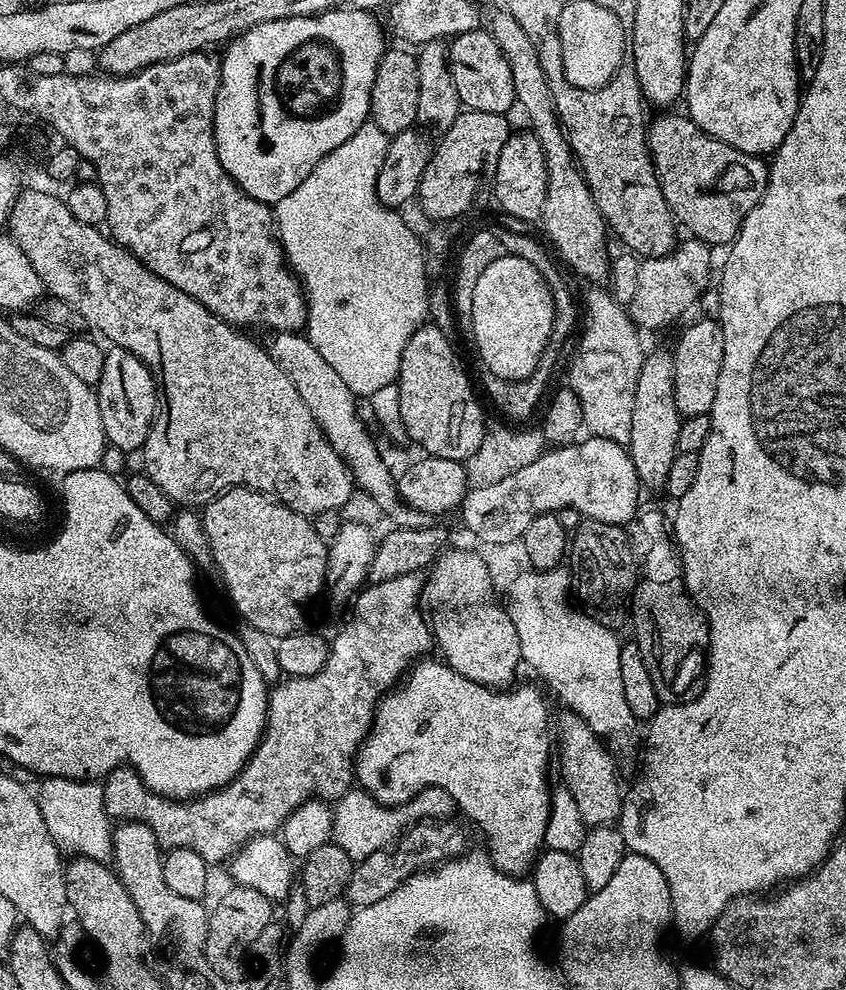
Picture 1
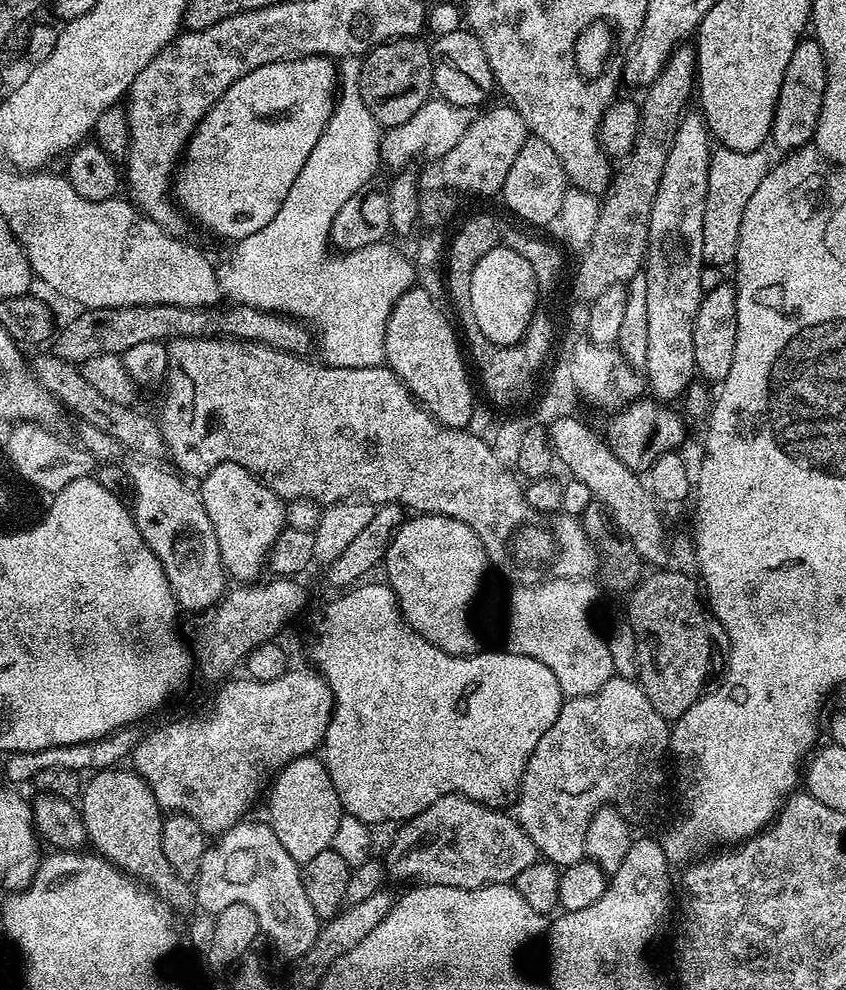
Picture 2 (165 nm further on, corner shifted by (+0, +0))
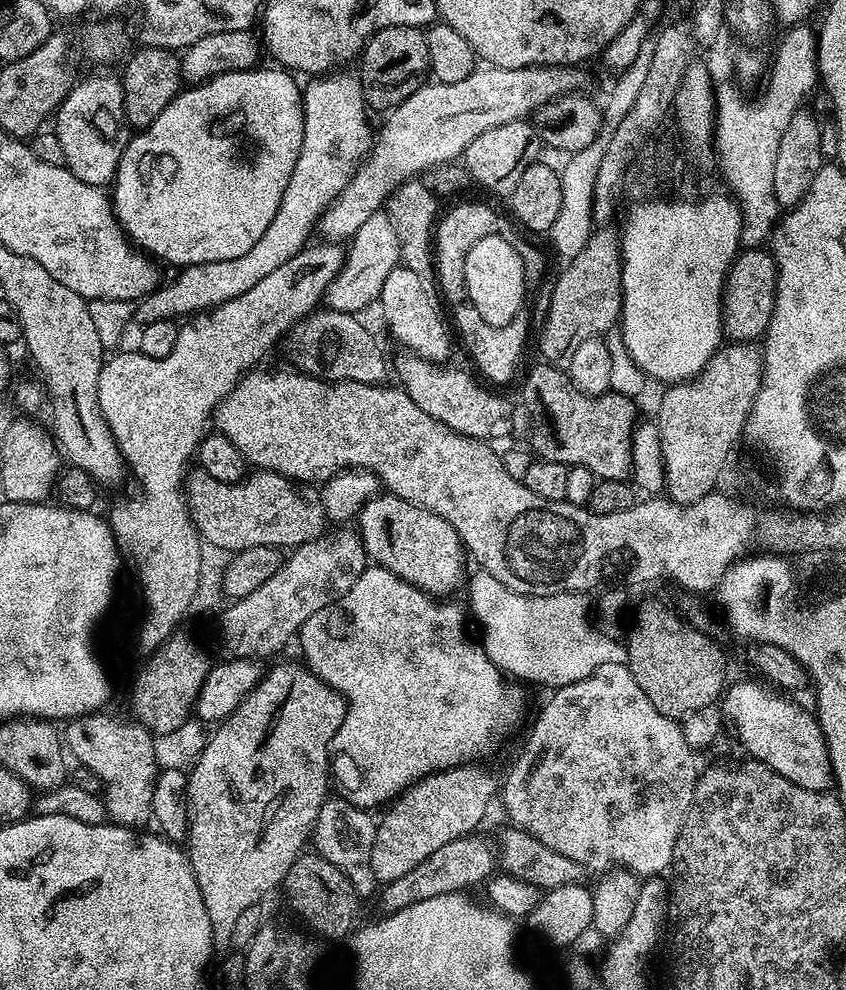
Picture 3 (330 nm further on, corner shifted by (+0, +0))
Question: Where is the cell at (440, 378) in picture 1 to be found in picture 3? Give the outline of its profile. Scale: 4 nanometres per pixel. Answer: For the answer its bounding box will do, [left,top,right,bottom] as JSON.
[379,266,452,361]

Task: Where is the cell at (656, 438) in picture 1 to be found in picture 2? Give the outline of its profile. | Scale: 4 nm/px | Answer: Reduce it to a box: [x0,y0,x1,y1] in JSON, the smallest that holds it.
[642,114,713,402]

